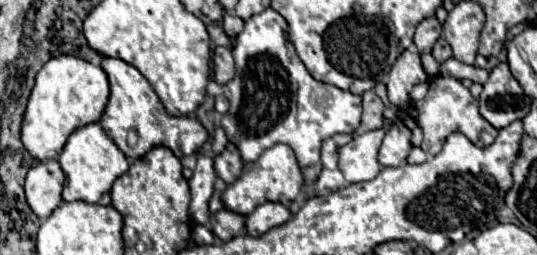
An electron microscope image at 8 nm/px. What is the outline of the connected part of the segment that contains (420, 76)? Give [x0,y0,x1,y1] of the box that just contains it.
[385,51,427,119]

